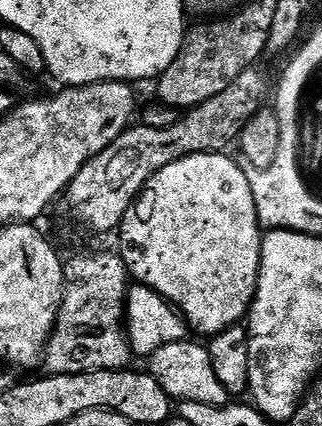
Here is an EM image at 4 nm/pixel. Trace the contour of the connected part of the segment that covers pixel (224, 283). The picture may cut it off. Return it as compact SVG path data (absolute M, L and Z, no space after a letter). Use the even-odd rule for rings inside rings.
M198 152L192 156L182 156L179 160L174 160L161 169L160 172L153 174L148 178L146 187L139 192L134 201L131 213L123 220L123 232L127 235L127 240L135 249L131 252L130 263L135 263L133 272L140 276L142 283L146 287L156 291L164 300L170 301L175 296L171 304L174 305L180 313L191 312L191 318L187 322L189 325L195 320L195 312L241 312L246 317L248 311L244 310L243 304L251 306L251 299L247 297L247 288L255 288L255 282L259 274L259 253L261 251L261 225L256 212L256 189L251 189L251 180L227 157L223 152ZM239 300L239 308L231 308Z

